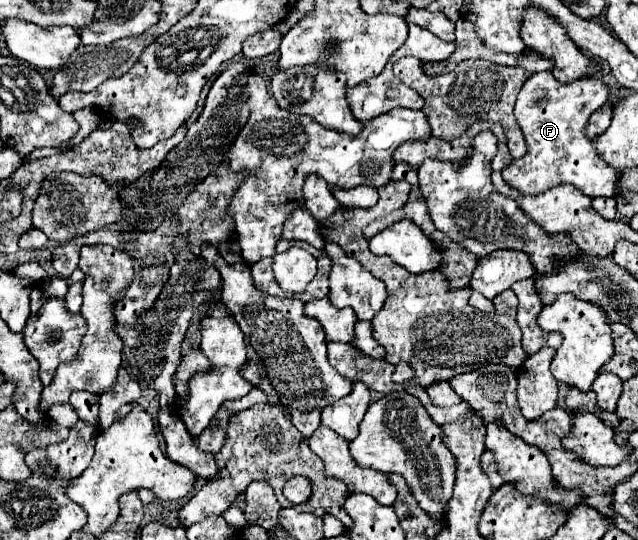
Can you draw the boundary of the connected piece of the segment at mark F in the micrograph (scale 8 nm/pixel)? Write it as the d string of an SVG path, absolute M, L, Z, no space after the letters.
M551 72L533 74L521 88L515 104L515 118L521 126L529 152L513 160L501 174L523 194L545 192L555 184L575 184L589 198L615 196L621 172L607 164L591 140L585 136L585 124L589 116L607 104L609 86L597 76L575 80L571 84L559 84Z

